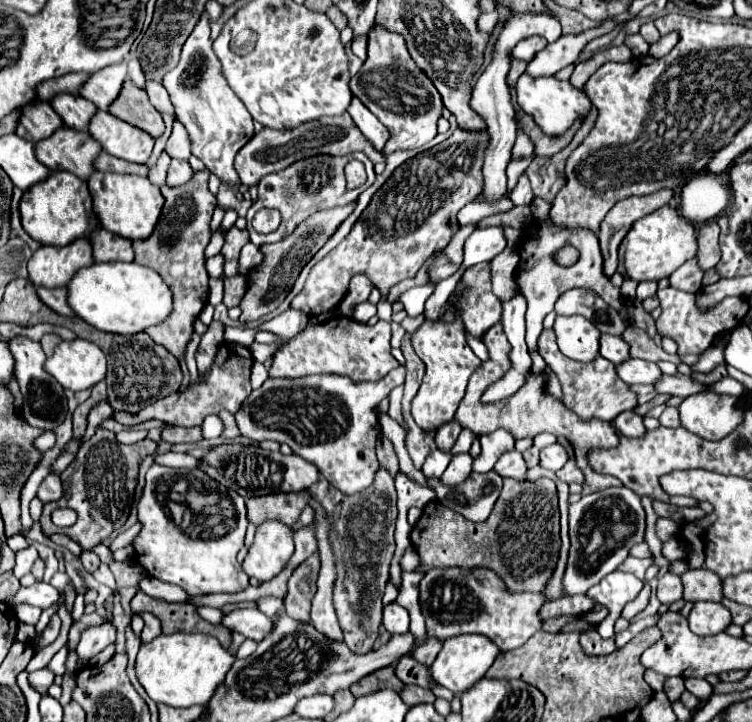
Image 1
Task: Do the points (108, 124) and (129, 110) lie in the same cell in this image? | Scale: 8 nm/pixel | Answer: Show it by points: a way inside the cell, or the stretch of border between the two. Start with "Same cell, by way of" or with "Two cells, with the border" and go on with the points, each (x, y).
Two cells, with the border (108, 110), (118, 119), (122, 119), (122, 121), (142, 129), (142, 131), (146, 131), (155, 140)

